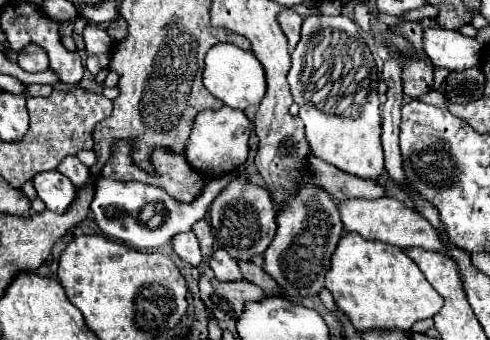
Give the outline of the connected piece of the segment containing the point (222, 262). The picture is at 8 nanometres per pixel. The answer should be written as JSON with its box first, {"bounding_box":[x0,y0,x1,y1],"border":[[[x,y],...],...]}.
{"bounding_box":[211,250,243,282],"border":[[[215,250],[211,256],[211,270],[215,272],[215,278],[221,282],[233,282],[243,280],[243,274],[239,270],[237,260],[233,260],[225,250]]]}

